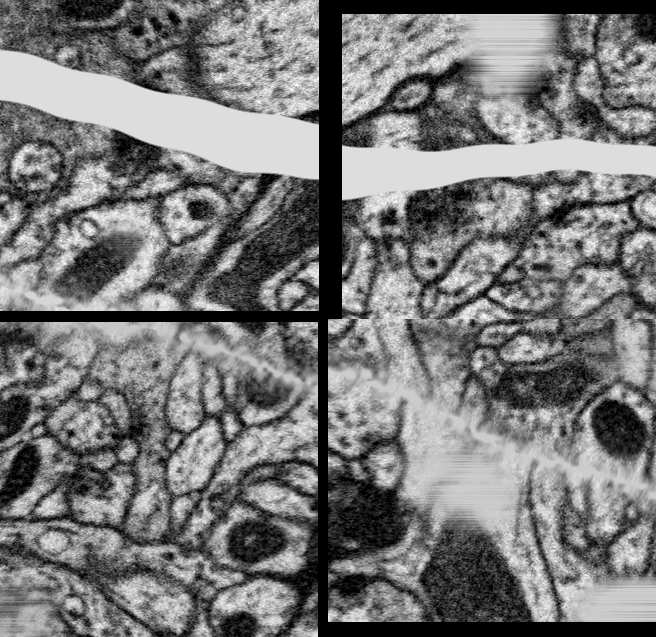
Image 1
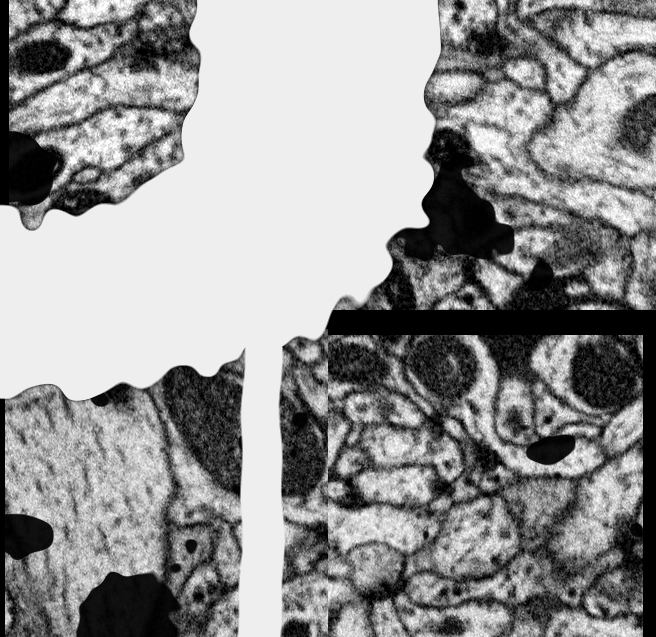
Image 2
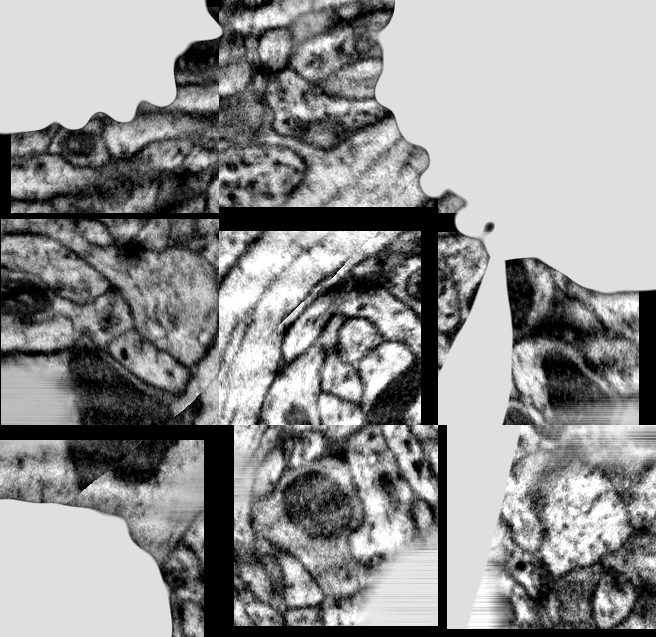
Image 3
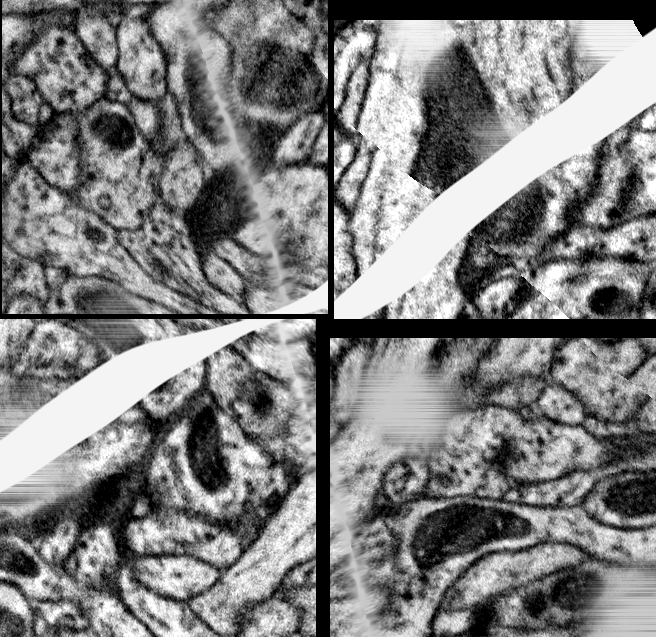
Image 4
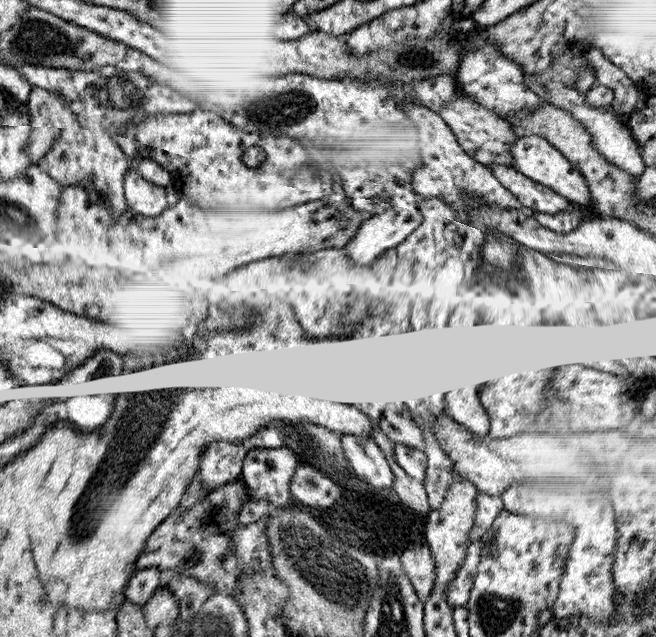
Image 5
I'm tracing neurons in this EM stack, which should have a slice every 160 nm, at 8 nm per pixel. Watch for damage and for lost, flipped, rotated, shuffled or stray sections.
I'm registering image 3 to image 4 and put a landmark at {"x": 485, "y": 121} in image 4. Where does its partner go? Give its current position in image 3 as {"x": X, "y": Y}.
{"x": 73, "y": 447}

